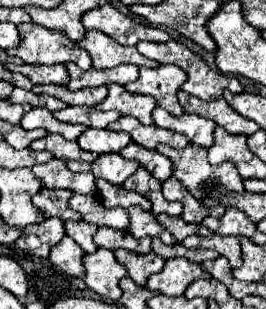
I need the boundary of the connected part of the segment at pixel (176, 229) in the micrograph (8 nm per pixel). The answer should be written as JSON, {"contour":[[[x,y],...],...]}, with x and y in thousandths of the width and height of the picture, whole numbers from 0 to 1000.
{"contour":[[[602,689],[602,696],[586,696],[586,709],[654,761],[654,773],[669,786],[684,786],[707,761],[797,761],[797,748],[782,735],[767,735],[759,722],[722,728],[722,722],[699,722],[684,702],[639,702],[639,696]]]}

